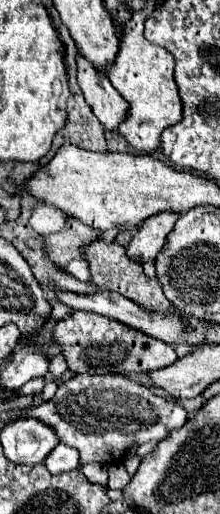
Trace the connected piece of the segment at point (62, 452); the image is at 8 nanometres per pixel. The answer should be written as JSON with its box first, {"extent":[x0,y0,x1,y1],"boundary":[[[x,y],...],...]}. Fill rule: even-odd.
{"extent":[46,445,80,473],"boundary":[[[58,445],[54,449],[54,453],[50,453],[46,457],[46,467],[50,473],[64,473],[64,471],[72,471],[72,469],[80,469],[78,465],[78,451],[74,447],[68,445]]]}

